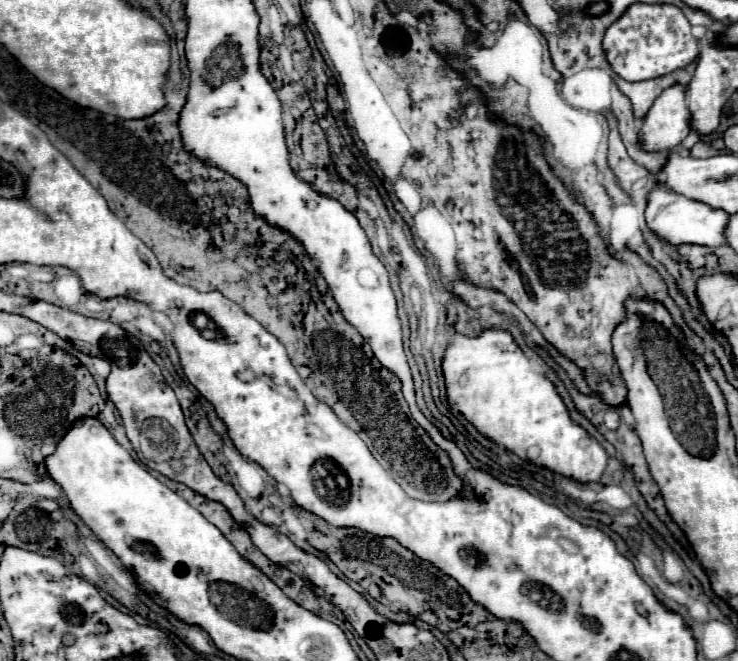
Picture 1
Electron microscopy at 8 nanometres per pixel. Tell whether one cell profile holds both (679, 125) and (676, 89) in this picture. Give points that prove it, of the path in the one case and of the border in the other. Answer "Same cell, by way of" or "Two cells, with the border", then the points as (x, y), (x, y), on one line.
Same cell, by way of (678, 116)

